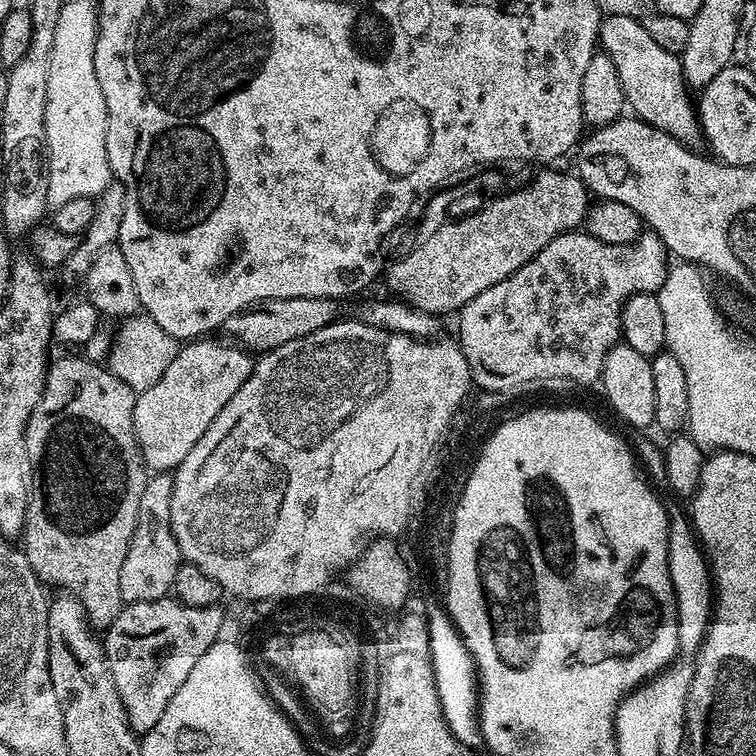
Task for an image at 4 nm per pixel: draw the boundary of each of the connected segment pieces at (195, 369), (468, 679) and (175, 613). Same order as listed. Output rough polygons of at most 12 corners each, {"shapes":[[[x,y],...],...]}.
{"shapes":[[[185,343],[137,395],[144,463],[168,474],[250,378],[253,357]],[[429,603],[436,689],[457,741],[480,750],[468,655]],[[125,603],[103,633],[128,725],[149,732],[223,607]]]}

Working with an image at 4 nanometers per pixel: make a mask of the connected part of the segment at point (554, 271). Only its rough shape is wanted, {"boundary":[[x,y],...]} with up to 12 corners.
{"boundary":[[554,238],[458,321],[486,390],[597,383],[668,247]]}

